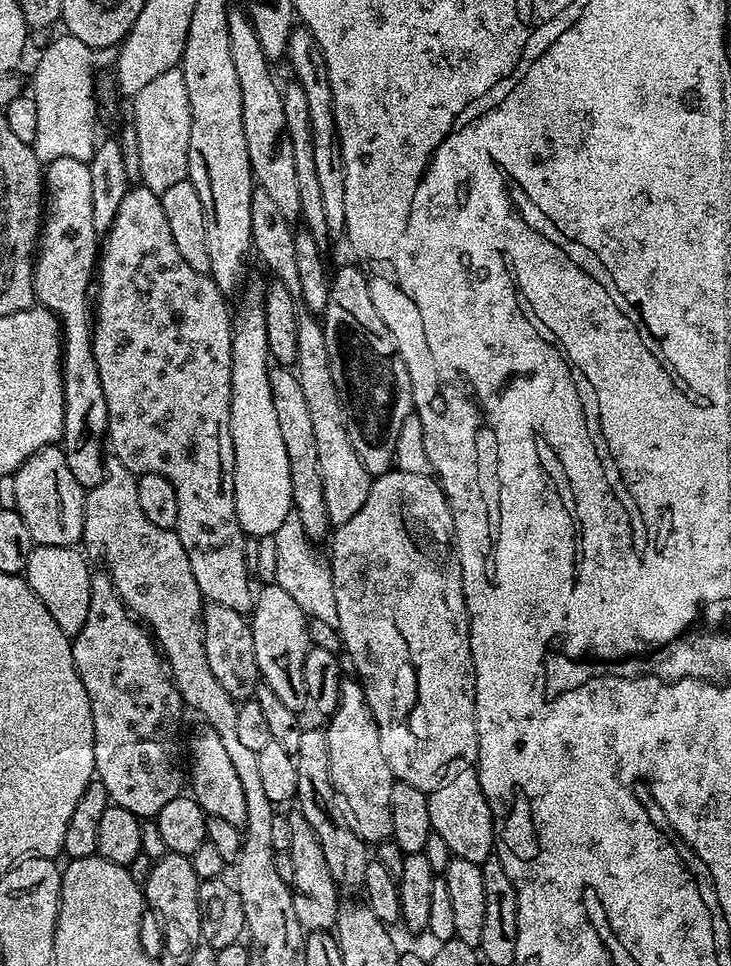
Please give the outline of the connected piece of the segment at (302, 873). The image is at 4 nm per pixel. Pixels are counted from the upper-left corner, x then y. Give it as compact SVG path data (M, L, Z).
M299 810L287 813L292 831L290 842L290 858L294 858L294 891L292 893L292 905L294 914L298 914L298 922L308 932L325 932L336 927L336 901L337 877L332 875L330 866L326 866L326 854L322 854L322 842L314 834L310 822Z

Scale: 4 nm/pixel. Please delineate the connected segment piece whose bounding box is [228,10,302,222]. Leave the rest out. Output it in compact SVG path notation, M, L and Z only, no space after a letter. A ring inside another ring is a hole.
M229 11L228 21L230 22L230 54L234 57L234 70L238 73L238 86L242 86L242 126L246 130L246 150L250 154L250 166L252 167L252 179L270 199L278 205L278 211L282 218L289 222L296 222L301 219L300 211L301 193L298 191L297 167L294 160L294 146L291 145L291 136L286 126L285 111L281 85L276 85L272 77L268 55L262 50L262 42L258 42L258 34L254 30L251 20L243 11Z

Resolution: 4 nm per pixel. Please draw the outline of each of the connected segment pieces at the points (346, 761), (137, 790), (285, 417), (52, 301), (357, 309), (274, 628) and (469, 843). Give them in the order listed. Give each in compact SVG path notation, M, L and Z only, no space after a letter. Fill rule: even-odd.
M341 679L340 705L326 724L330 774L343 803L344 800L348 803L347 811L354 821L356 835L365 842L373 842L380 838L387 839L392 833L390 790L394 777L386 762L386 754L382 754L378 726L364 697L364 685L359 679L351 679Z
M104 570L102 572L97 571L93 575L92 589L90 590L90 614L86 614L86 626L82 626L82 630L72 640L72 657L74 658L74 666L82 678L82 686L86 686L86 694L90 698L90 714L94 718L94 762L96 763L96 776L106 786L108 799L112 804L122 806L126 810L130 810L130 814L141 818L155 818L162 810L162 806L166 806L166 802L170 802L176 796L181 795L183 788L180 787L183 784L185 787L186 784L185 769L184 772L180 769L180 752L182 756L180 711L185 711L186 705L180 698L180 691L176 686L176 681L172 677L169 665L166 663L157 641L150 635L149 629L143 623L140 625L139 622L141 623L130 611L129 606L121 599L115 584L112 583L111 575Z
M272 366L269 367L268 377L274 411L282 430L282 443L286 445L286 458L290 458L292 507L301 518L302 527L310 541L327 541L330 536L328 503L323 493L323 478L319 470L317 443L314 442L313 419L309 413L309 404L306 403L306 390L302 390L302 380L293 369Z
M74 157L54 158L46 164L42 175L46 207L42 212L42 227L38 247L34 252L32 285L36 299L60 317L64 355L64 435L62 447L70 474L85 490L104 480L106 448L102 441L108 430L106 394L102 394L102 378L98 374L92 353L93 333L85 301L88 287L94 284L94 269L98 264L98 234L94 230L92 183L88 164Z
M355 263L344 264L331 275L328 286L328 305L322 317L322 327L326 338L328 369L334 378L336 393L344 407L345 420L348 423L350 442L357 452L361 464L370 476L375 478L383 472L393 471L396 462L398 436L402 434L402 422L413 415L412 383L406 370L406 362L394 342L394 334L378 318L374 302L370 298L370 286L364 271Z
M276 583L263 585L255 593L250 623L254 634L254 658L259 679L285 706L297 710L308 704L308 691L304 681L304 667L308 657L309 619L305 616L302 606L282 590Z
M475 771L458 774L458 778L446 782L446 786L438 786L438 790L428 793L428 805L433 833L446 842L455 859L482 865L488 856L493 855L496 831L492 825L492 811Z

